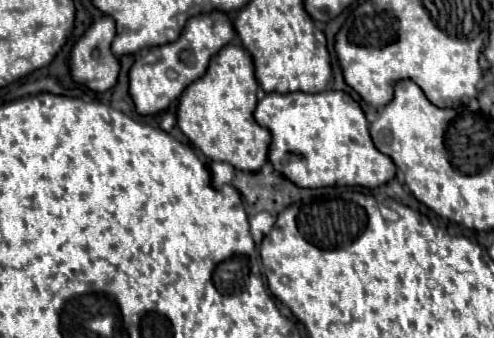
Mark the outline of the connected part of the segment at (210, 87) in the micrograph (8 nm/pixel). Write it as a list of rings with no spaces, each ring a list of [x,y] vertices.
[[[240,44],[224,46],[212,56],[204,76],[194,80],[180,96],[176,118],[182,134],[210,160],[222,160],[236,170],[256,172],[268,160],[270,132],[256,124],[252,112],[256,108],[258,82],[250,54]]]

